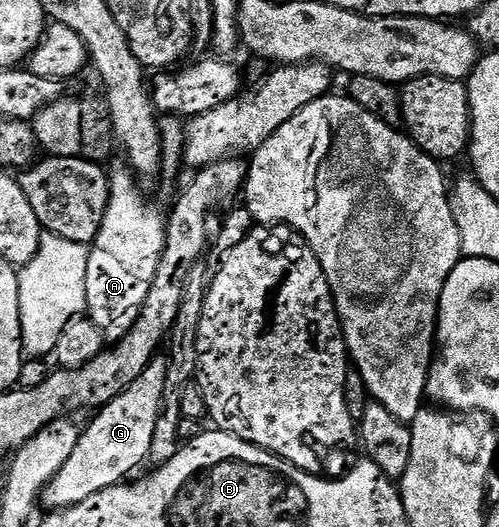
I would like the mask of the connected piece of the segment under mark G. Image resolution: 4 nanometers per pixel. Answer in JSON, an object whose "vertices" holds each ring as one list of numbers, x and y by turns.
{"vertices":[[155,357,150,364,112,401,108,401,97,412,90,424,85,424,80,441,76,441,76,450,60,473,48,481,40,496,41,506,50,511,60,511,83,503,88,497,100,493,109,487,129,480,134,470,149,460,152,449,152,432,156,429,156,417,160,417,160,405,164,397,164,377,167,360]]}

